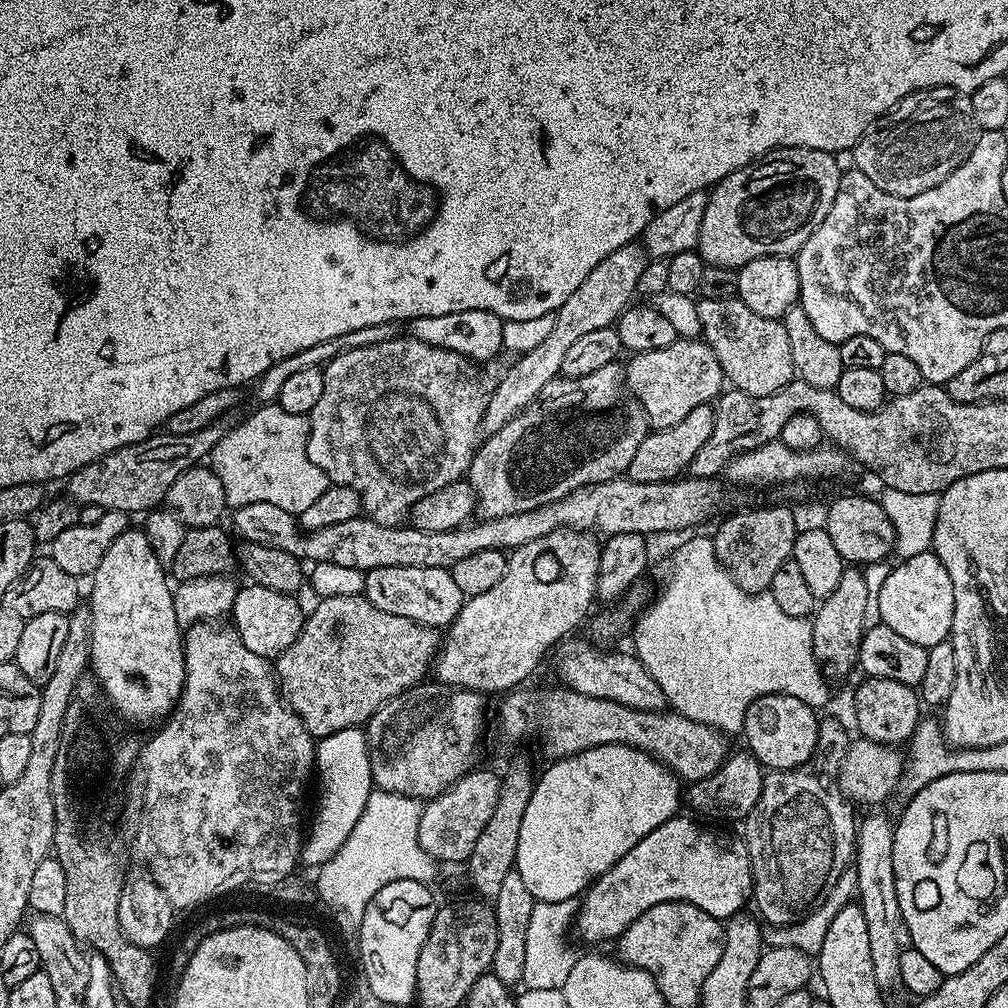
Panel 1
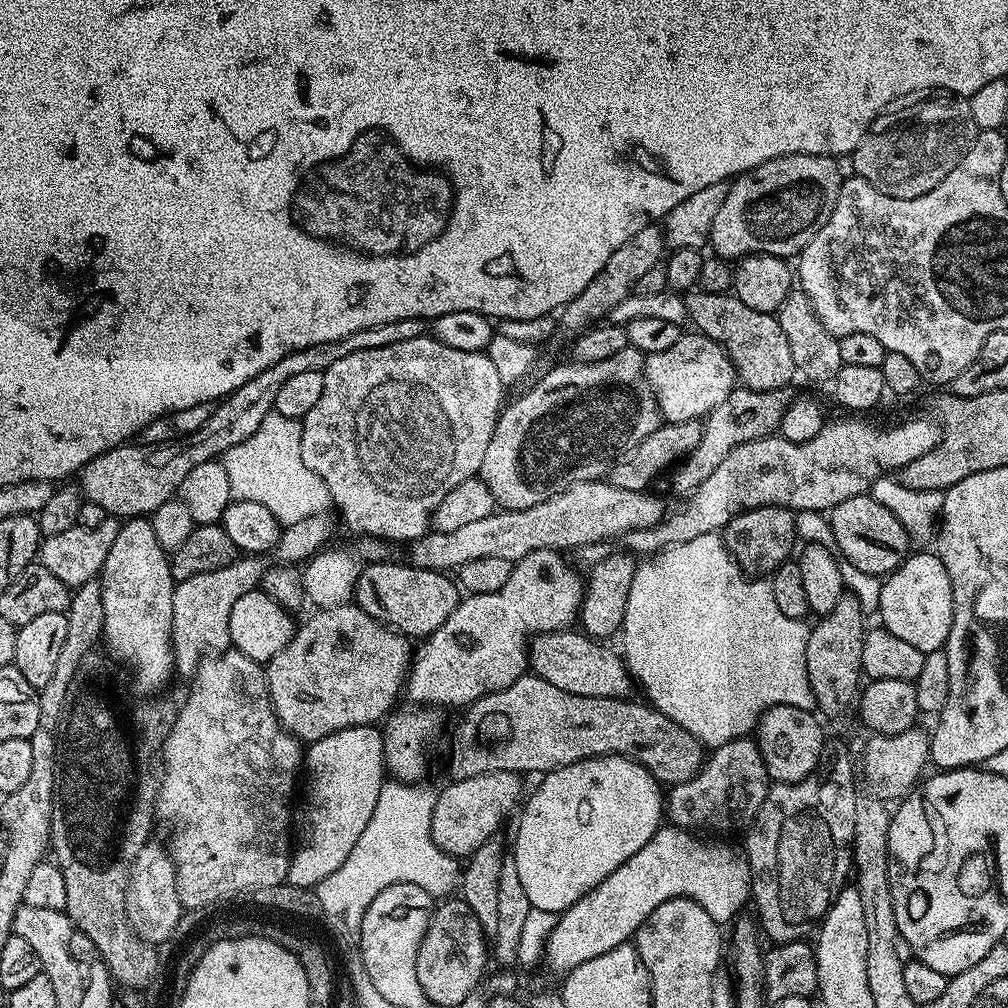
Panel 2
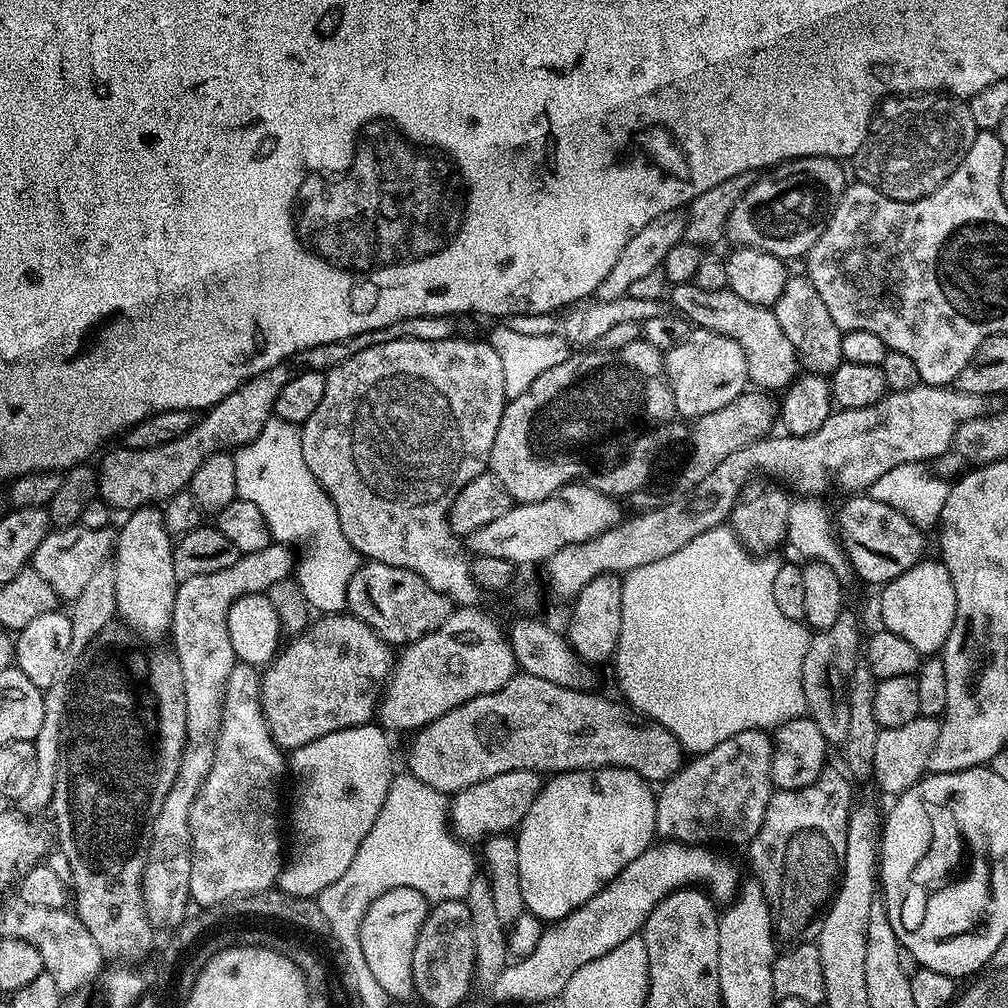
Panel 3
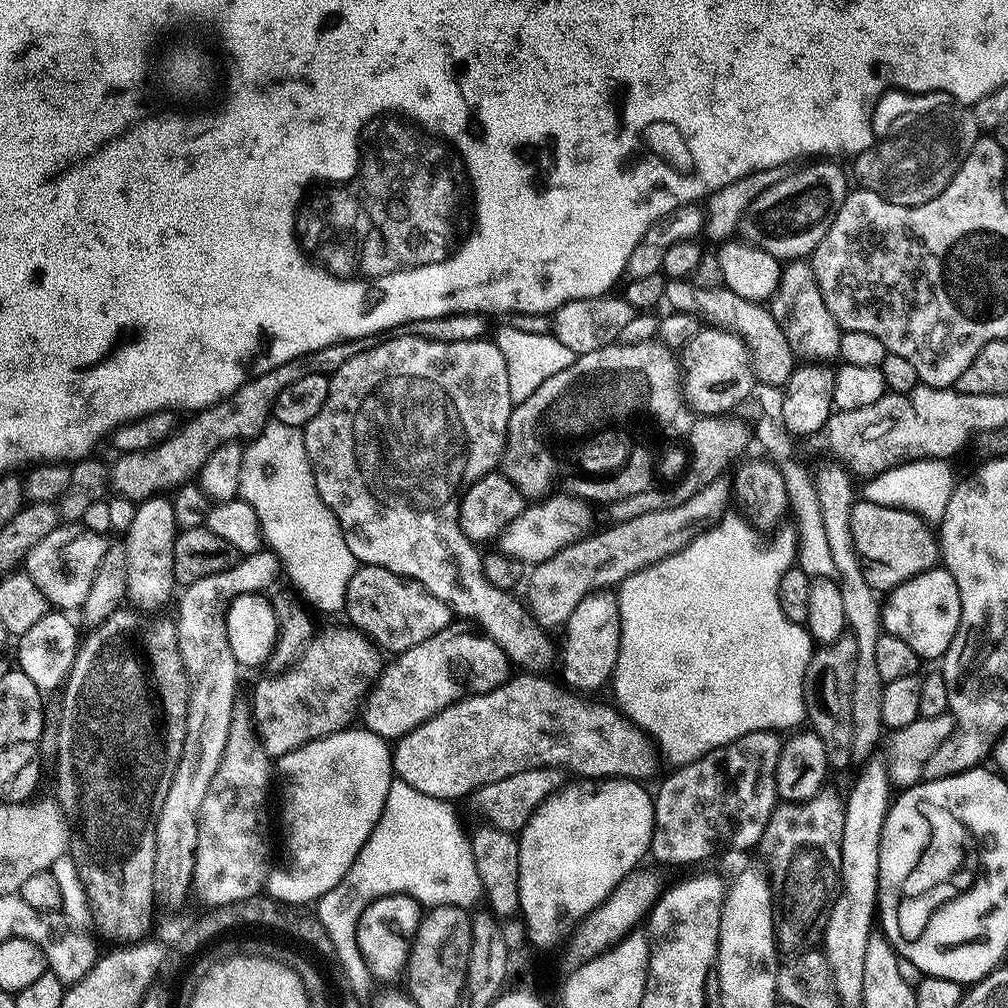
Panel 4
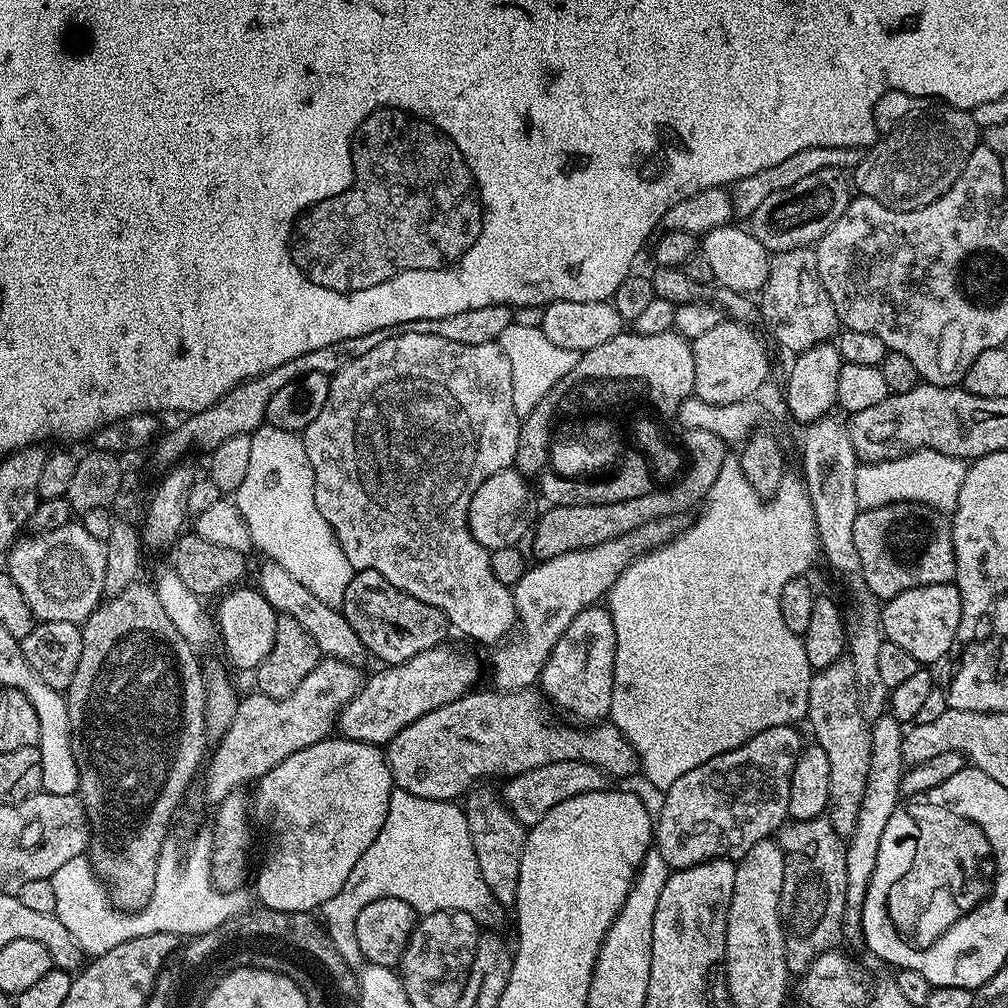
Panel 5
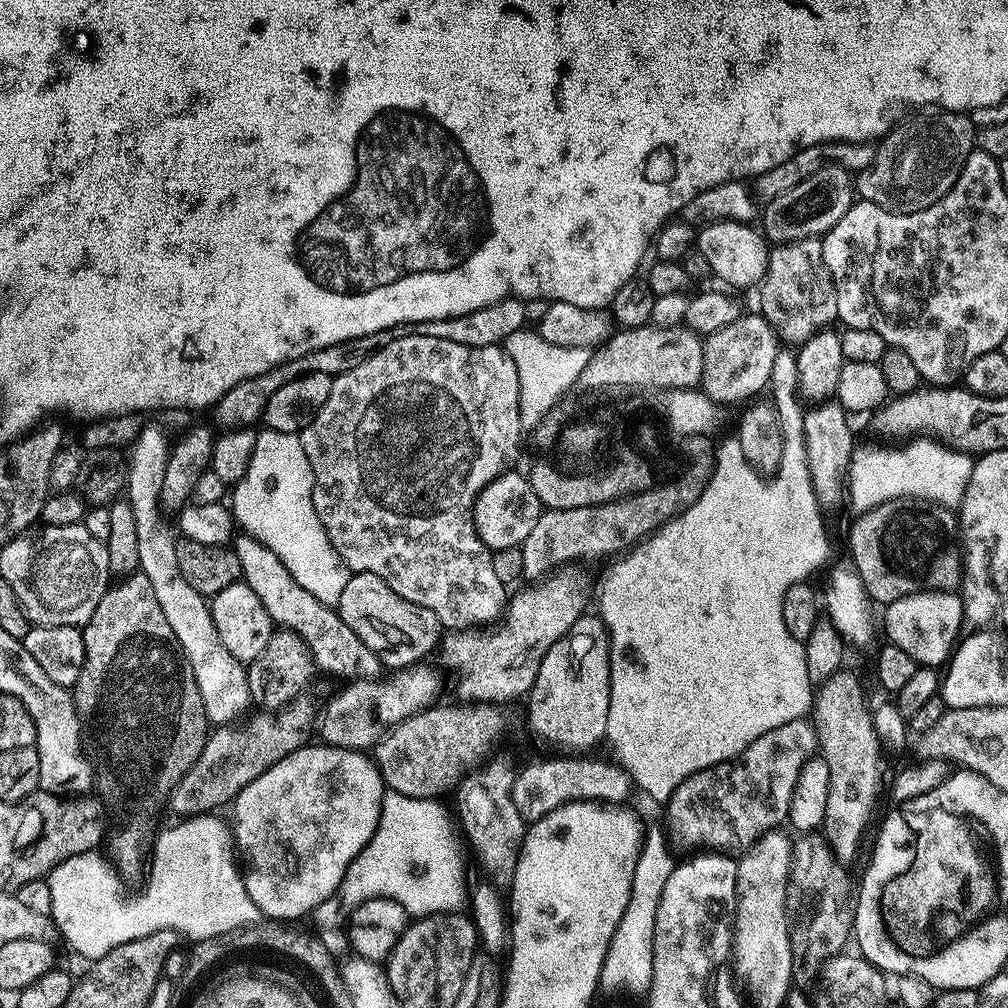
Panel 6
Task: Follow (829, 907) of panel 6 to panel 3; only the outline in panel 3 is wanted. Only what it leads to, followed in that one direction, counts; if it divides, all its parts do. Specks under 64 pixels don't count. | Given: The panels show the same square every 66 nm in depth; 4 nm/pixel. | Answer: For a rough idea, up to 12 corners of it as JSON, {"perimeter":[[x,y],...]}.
{"perimeter":[[853,781],[773,791],[747,845],[775,939],[819,937],[840,886]]}

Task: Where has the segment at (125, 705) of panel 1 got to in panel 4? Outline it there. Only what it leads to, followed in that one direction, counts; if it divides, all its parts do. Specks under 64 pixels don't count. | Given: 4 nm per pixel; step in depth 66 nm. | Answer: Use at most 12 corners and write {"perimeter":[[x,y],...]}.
{"perimeter":[[167,495],[139,501],[122,536],[128,596],[143,609],[176,584]]}

